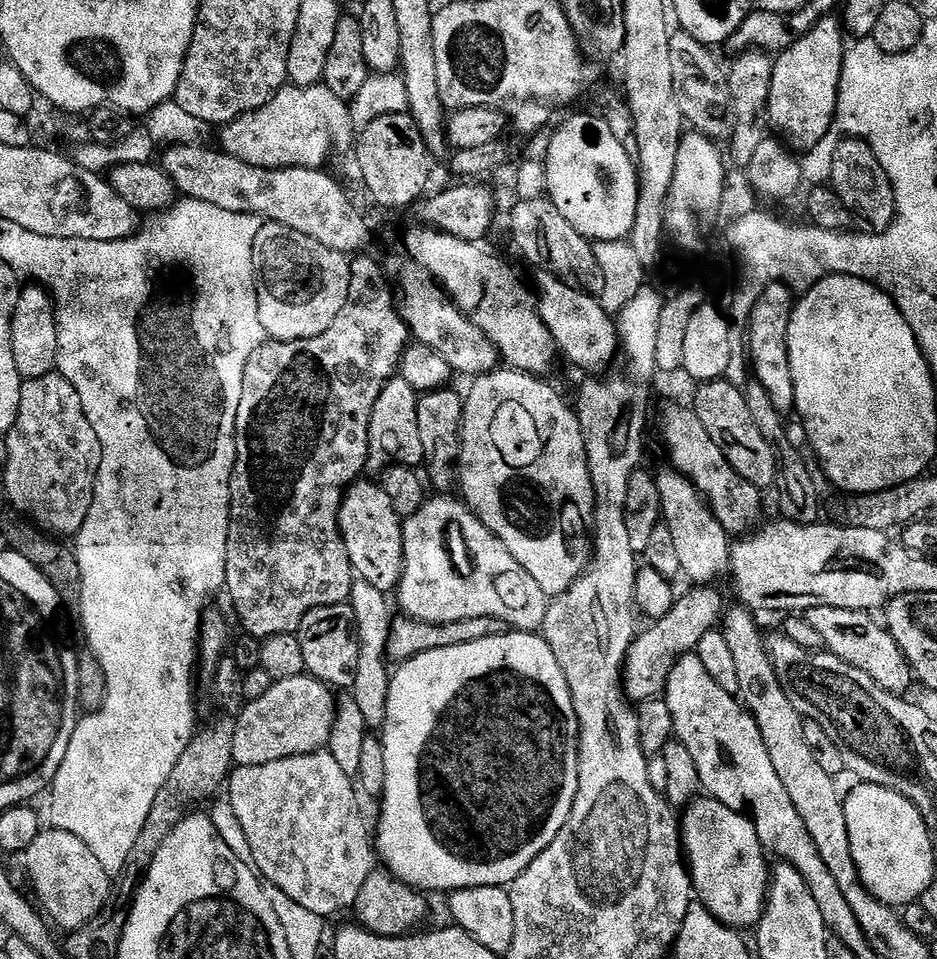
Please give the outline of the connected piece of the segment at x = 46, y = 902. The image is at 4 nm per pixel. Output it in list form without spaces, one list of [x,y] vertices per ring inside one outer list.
[[[48,826],[41,830],[38,838],[34,838],[34,842],[30,842],[30,846],[22,853],[22,860],[32,879],[32,888],[37,896],[35,899],[43,915],[57,929],[64,928],[65,933],[81,928],[90,922],[90,918],[97,916],[112,892],[110,873],[104,869],[102,862],[98,862],[98,858],[94,858],[94,850],[90,850],[82,838],[61,828]]]

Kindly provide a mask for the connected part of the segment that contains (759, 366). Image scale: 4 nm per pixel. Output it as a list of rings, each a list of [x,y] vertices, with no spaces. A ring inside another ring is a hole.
[[[769,284],[759,293],[756,305],[752,308],[746,325],[748,331],[748,352],[752,355],[754,380],[769,394],[774,409],[788,414],[795,409],[794,378],[788,357],[788,331],[794,307],[794,293],[786,284]]]

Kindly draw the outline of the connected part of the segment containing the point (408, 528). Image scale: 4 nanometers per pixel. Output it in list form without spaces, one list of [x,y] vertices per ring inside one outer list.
[[[436,494],[425,499],[414,515],[403,521],[404,570],[398,587],[399,611],[413,620],[453,624],[466,618],[502,618],[517,632],[539,633],[550,597],[526,574],[463,499]]]

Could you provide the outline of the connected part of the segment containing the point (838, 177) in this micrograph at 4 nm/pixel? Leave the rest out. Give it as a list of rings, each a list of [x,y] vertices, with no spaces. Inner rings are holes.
[[[844,138],[832,152],[832,180],[830,187],[846,202],[853,221],[865,224],[869,233],[884,232],[896,223],[896,195],[892,180],[882,170],[882,162],[874,154],[872,147],[864,140]]]

